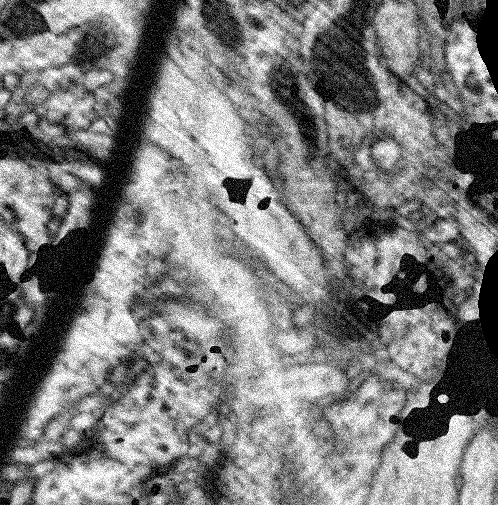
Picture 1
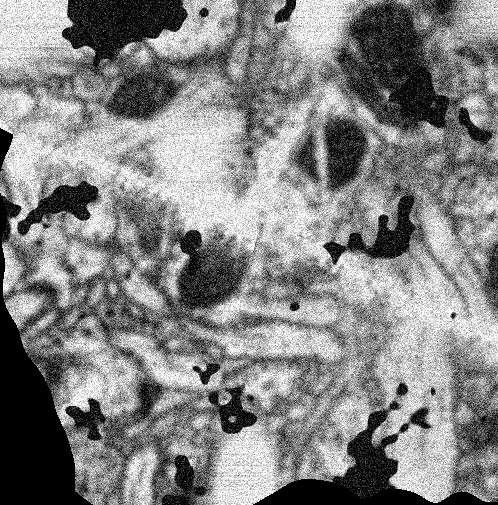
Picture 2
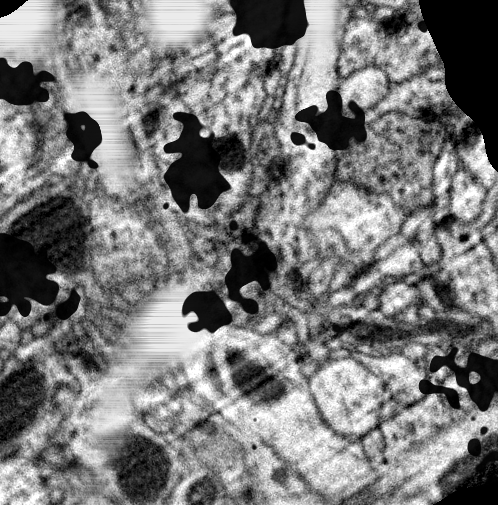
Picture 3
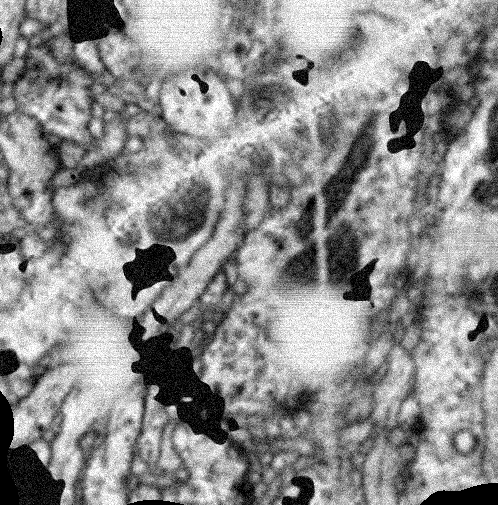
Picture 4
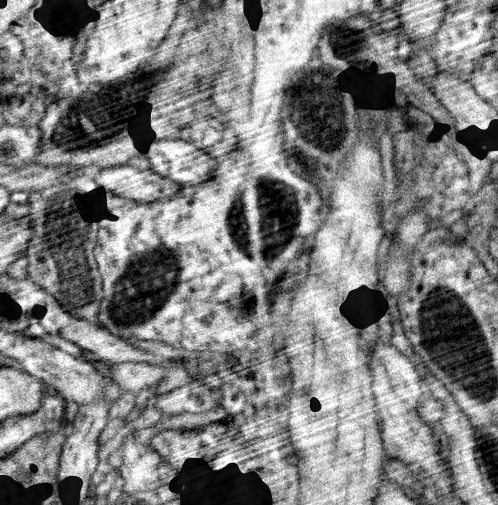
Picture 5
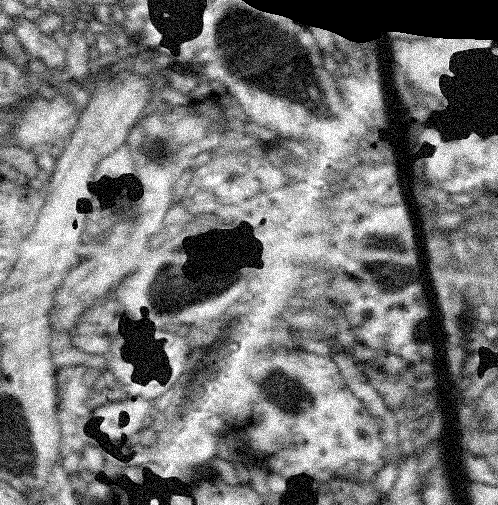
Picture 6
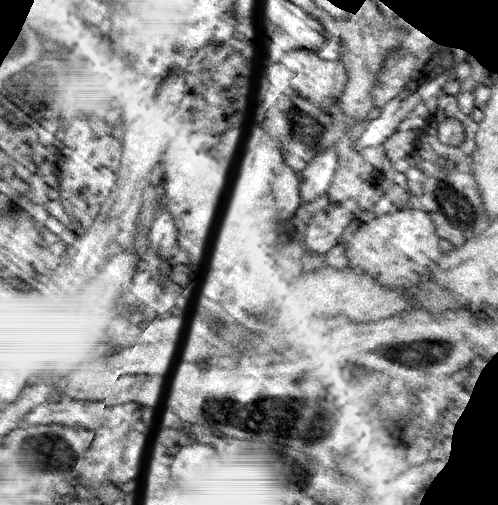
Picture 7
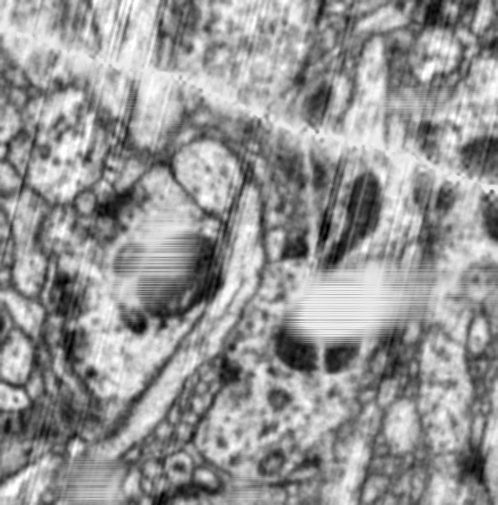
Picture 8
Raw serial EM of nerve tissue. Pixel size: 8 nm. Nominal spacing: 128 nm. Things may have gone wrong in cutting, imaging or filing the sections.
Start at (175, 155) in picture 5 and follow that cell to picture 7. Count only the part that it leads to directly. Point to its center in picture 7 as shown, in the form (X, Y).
(325, 228)

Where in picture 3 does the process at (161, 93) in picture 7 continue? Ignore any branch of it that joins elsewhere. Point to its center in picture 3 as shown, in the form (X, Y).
(361, 89)

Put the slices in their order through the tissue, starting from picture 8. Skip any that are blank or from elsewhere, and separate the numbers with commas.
8, 4, 6, 3, 1, 7, 2, 5

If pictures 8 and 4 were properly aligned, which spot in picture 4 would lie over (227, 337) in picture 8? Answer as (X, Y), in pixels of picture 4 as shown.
(230, 269)

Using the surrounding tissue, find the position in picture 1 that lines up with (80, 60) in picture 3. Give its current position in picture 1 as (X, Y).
(275, 484)

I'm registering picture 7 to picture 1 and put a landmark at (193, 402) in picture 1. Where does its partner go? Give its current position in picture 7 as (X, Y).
(82, 218)

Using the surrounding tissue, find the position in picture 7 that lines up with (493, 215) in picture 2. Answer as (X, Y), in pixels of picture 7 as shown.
(133, 444)

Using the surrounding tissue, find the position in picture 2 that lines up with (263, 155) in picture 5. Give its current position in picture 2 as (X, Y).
(333, 92)

